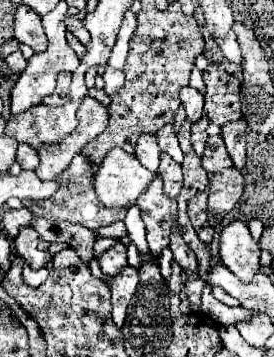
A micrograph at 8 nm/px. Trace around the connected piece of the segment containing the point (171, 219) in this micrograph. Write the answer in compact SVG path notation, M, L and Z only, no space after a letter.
M156 177L148 191L138 199L138 207L142 209L142 219L146 225L148 253L154 261L158 261L162 249L170 243L172 231L182 233L176 199L168 199L162 193L162 179Z

